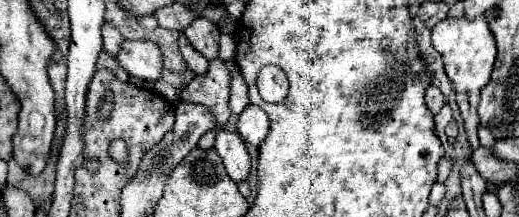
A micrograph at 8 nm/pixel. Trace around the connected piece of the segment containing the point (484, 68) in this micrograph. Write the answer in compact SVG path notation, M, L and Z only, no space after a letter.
M447 17L443 21L439 21L433 27L431 33L431 41L435 51L443 57L445 63L445 71L447 77L451 79L451 85L457 93L457 105L461 111L461 117L465 121L465 131L467 131L467 139L471 145L471 151L479 147L479 137L477 137L477 127L479 127L479 115L477 115L477 105L479 105L479 91L489 83L491 79L491 71L493 71L493 63L495 63L495 37L487 25L487 19L475 17L475 19L467 19L467 17Z

